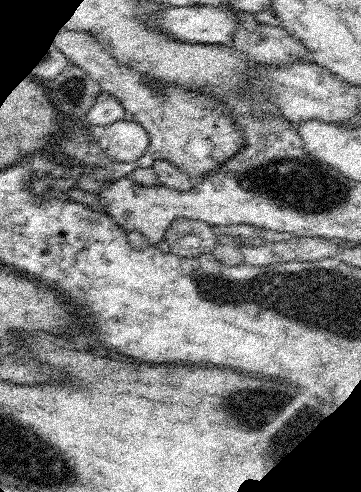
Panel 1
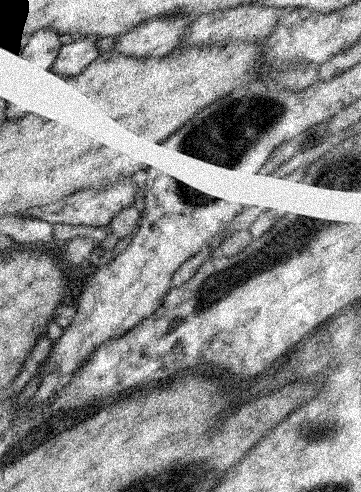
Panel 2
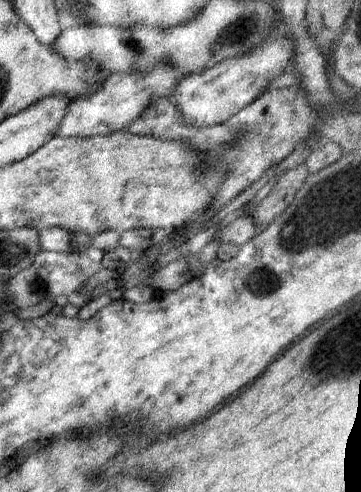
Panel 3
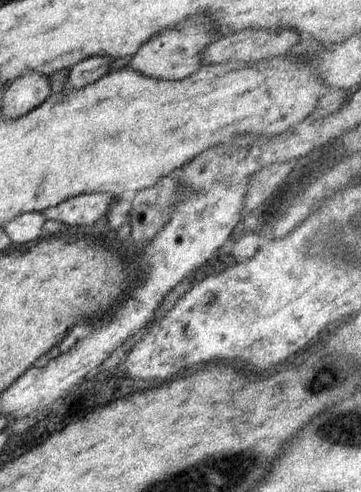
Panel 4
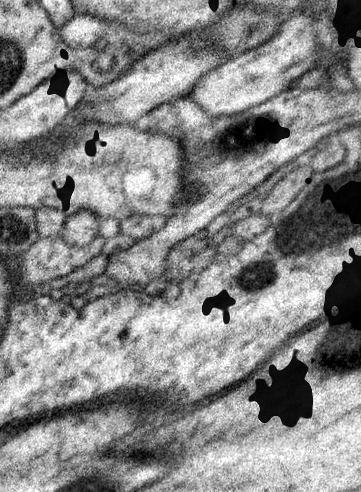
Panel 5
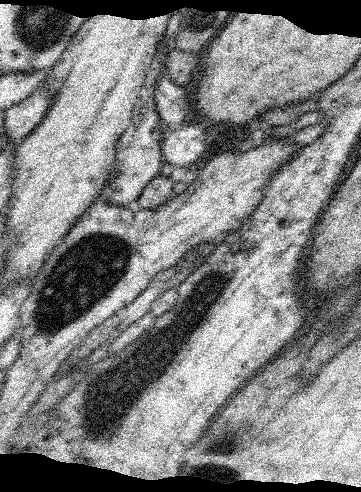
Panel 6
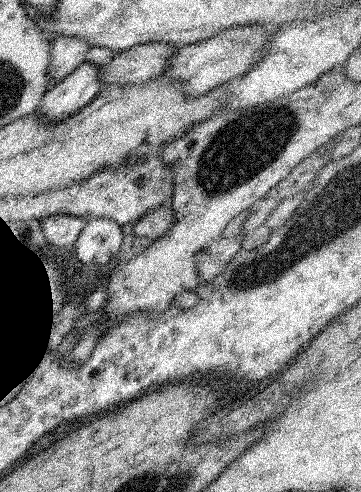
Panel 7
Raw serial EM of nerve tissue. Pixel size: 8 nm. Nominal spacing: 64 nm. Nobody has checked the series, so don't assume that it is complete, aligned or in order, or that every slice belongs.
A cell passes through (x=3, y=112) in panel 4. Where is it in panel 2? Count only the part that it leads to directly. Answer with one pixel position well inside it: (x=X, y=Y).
(x=39, y=52)

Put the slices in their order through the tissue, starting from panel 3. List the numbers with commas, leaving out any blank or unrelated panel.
3, 5, 1, 7, 6, 2, 4

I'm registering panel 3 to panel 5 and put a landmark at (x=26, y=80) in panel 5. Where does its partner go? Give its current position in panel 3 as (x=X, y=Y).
(x=15, y=98)

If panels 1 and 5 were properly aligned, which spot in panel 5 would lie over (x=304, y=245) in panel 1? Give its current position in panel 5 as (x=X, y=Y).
(x=283, y=181)

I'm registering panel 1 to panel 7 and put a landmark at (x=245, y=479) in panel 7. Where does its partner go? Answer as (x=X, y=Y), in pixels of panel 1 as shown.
(x=48, y=410)

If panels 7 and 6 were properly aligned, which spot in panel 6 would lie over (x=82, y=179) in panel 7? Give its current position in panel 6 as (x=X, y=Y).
(x=124, y=123)

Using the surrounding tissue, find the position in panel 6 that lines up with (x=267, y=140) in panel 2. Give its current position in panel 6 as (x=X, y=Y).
(x=80, y=320)

